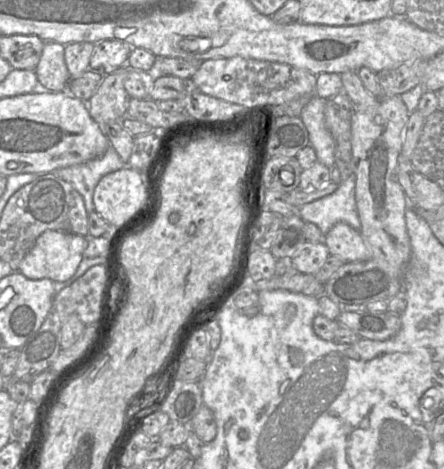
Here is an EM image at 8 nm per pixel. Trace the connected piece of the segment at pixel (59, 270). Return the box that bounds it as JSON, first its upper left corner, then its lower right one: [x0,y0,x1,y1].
[18,230,87,281]

